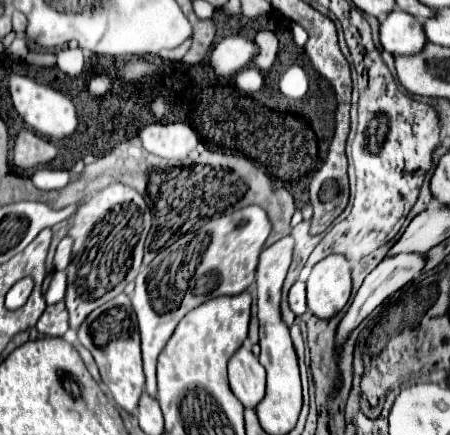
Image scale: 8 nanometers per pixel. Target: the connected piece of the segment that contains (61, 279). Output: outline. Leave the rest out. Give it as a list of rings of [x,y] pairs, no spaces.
[[[60,270],[60,272],[54,272],[54,278],[46,292],[46,302],[58,304],[64,300],[64,296],[66,296],[66,270]]]

